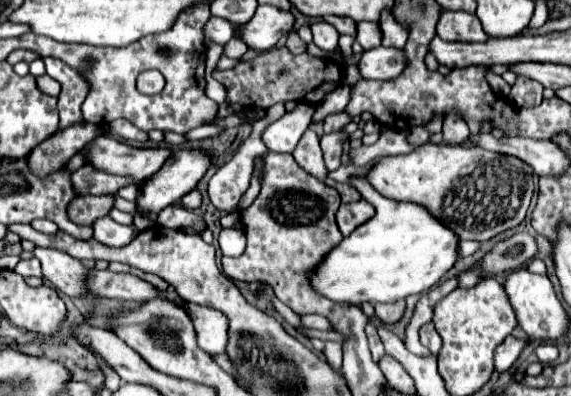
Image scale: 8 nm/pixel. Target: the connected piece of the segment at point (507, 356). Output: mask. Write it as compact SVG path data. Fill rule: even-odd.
M508 336L508 338L496 348L496 356L494 356L496 370L498 370L498 372L508 370L508 368L518 360L518 356L522 354L522 350L524 350L526 346L528 346L528 340Z

